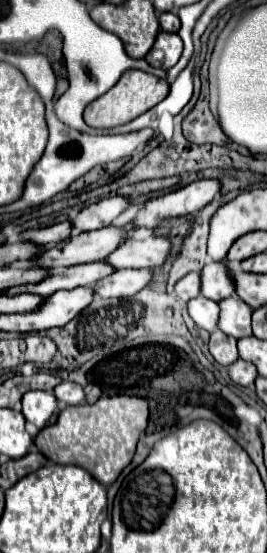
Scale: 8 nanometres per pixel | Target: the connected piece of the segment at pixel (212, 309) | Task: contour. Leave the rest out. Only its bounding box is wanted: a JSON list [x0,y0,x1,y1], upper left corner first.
[187,296,219,332]

